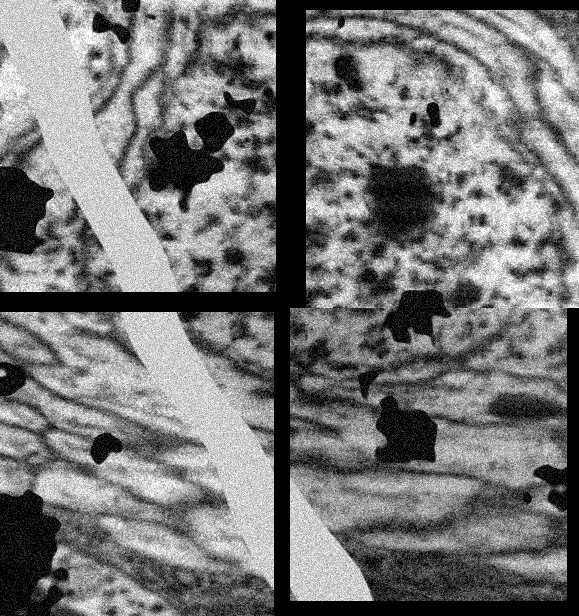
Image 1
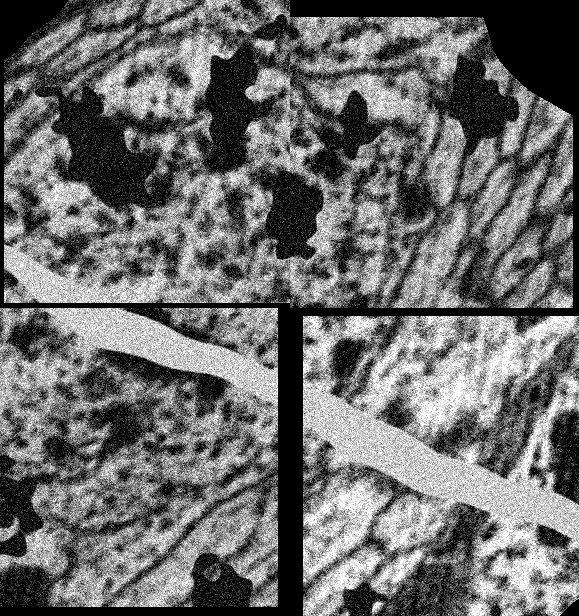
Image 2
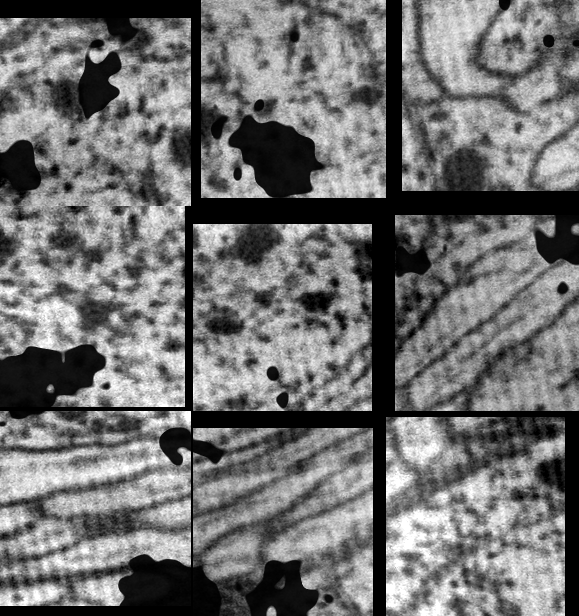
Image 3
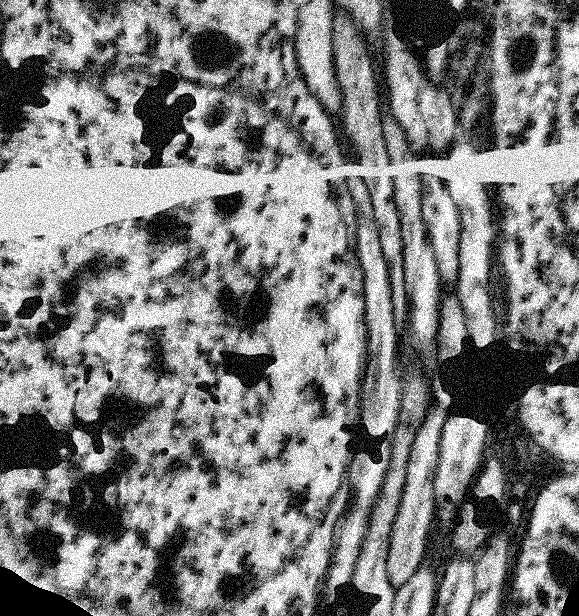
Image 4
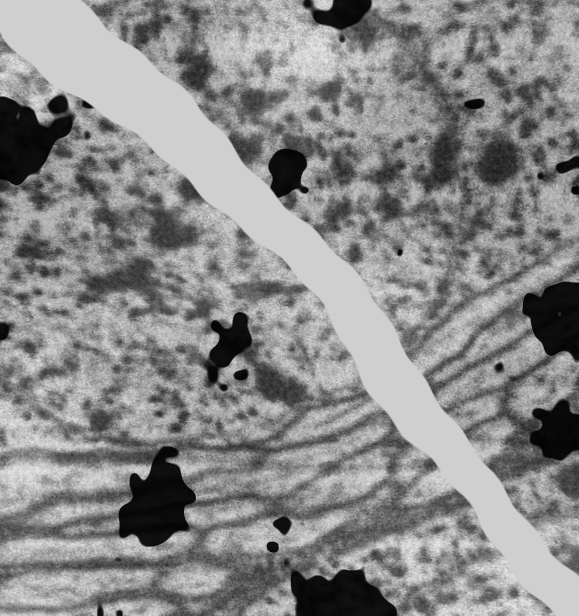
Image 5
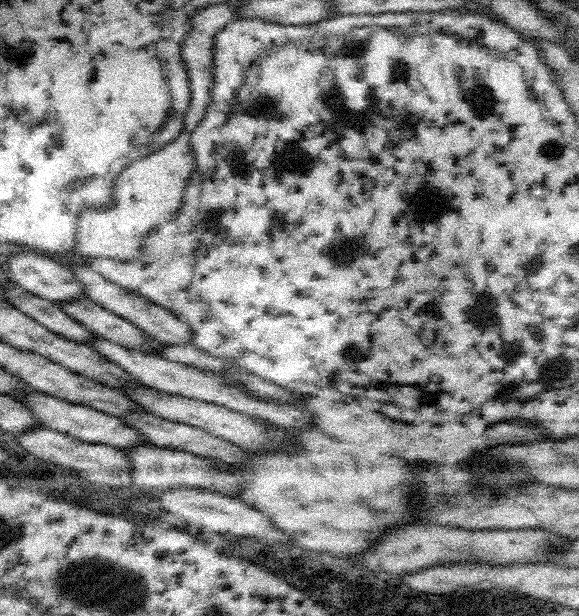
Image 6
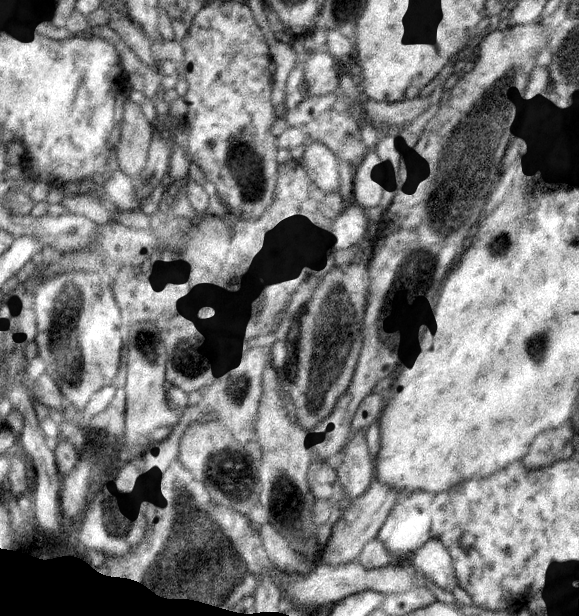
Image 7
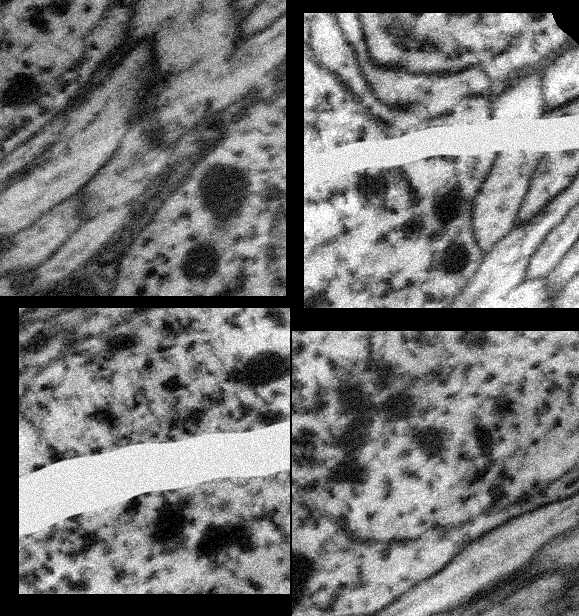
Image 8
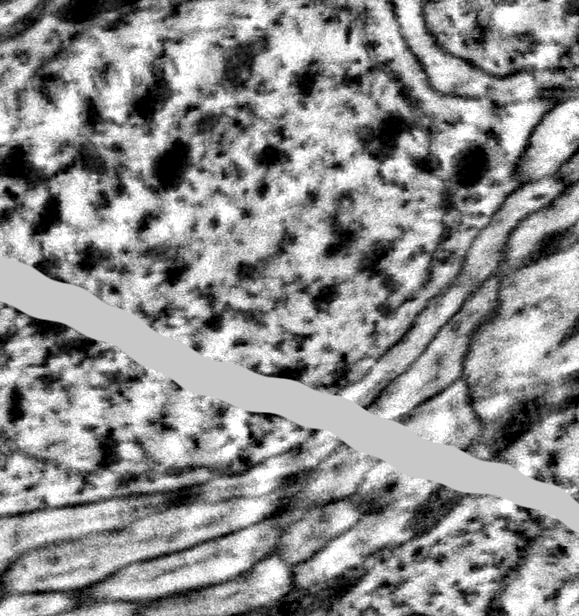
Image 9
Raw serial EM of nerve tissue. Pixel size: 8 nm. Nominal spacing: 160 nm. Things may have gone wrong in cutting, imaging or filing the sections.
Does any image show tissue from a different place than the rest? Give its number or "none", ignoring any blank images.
7

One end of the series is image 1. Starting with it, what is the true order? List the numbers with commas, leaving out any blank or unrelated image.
1, 6, 2, 8, 9, 3, 4, 5

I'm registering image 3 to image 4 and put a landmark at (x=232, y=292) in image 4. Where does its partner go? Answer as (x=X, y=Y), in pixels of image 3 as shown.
(x=235, y=297)

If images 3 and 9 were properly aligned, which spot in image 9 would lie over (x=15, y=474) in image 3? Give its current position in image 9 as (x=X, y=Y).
(x=61, y=529)

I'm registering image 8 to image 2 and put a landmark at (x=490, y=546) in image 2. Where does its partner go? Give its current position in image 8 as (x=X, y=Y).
(x=145, y=260)

